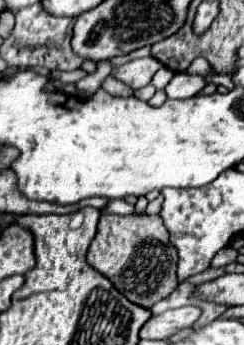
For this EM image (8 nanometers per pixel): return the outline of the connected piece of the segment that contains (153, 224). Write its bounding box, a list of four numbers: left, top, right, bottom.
[88,214,178,308]

